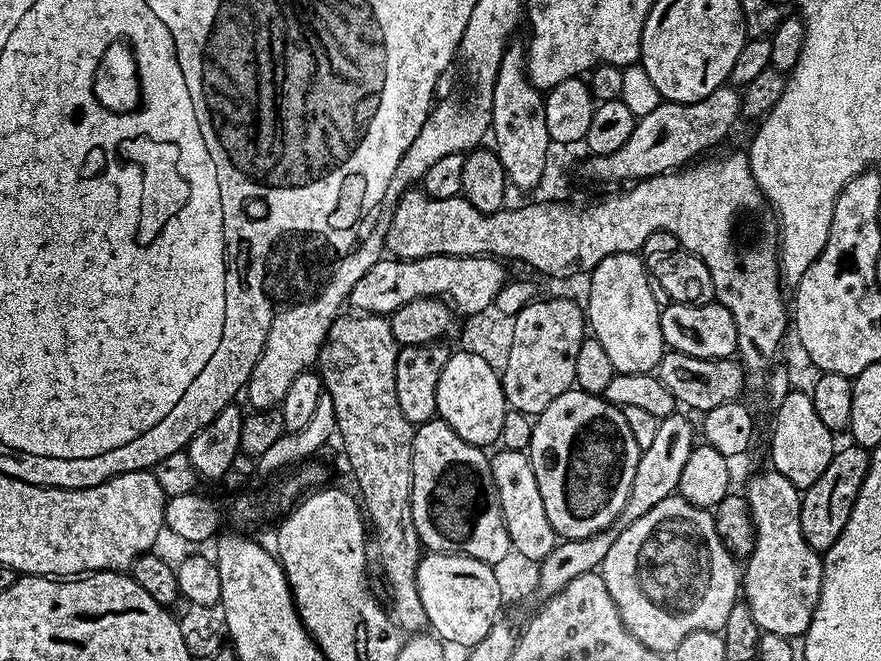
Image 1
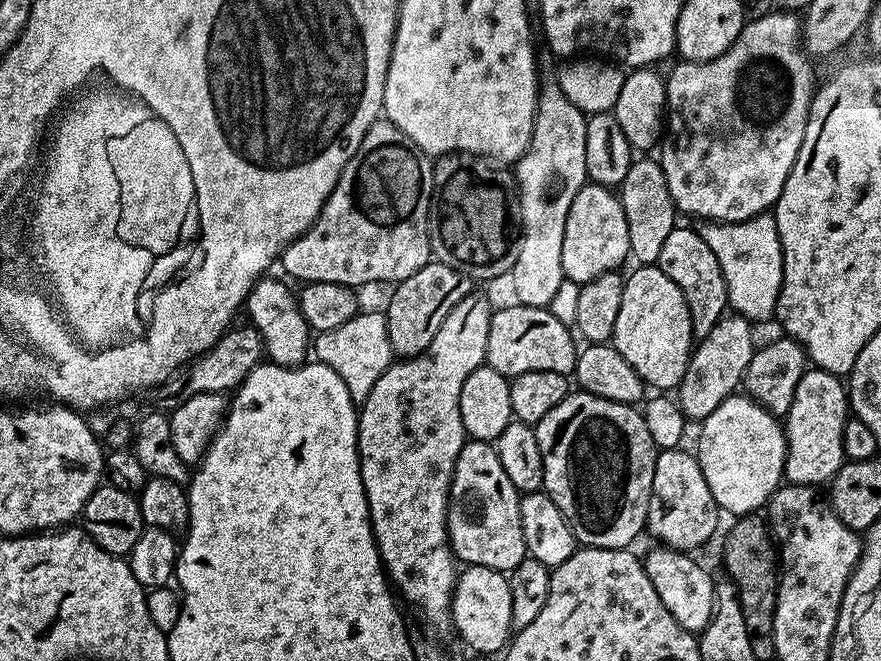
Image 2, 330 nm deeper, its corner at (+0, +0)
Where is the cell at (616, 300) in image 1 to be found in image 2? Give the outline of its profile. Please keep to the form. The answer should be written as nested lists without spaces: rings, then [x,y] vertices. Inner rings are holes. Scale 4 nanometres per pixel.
[[[586,183],[578,190],[570,205],[562,237],[562,270],[564,280],[578,285],[590,282],[607,272],[617,271],[620,263],[629,259],[630,234],[626,230],[626,214],[620,205],[620,197],[611,187]]]

